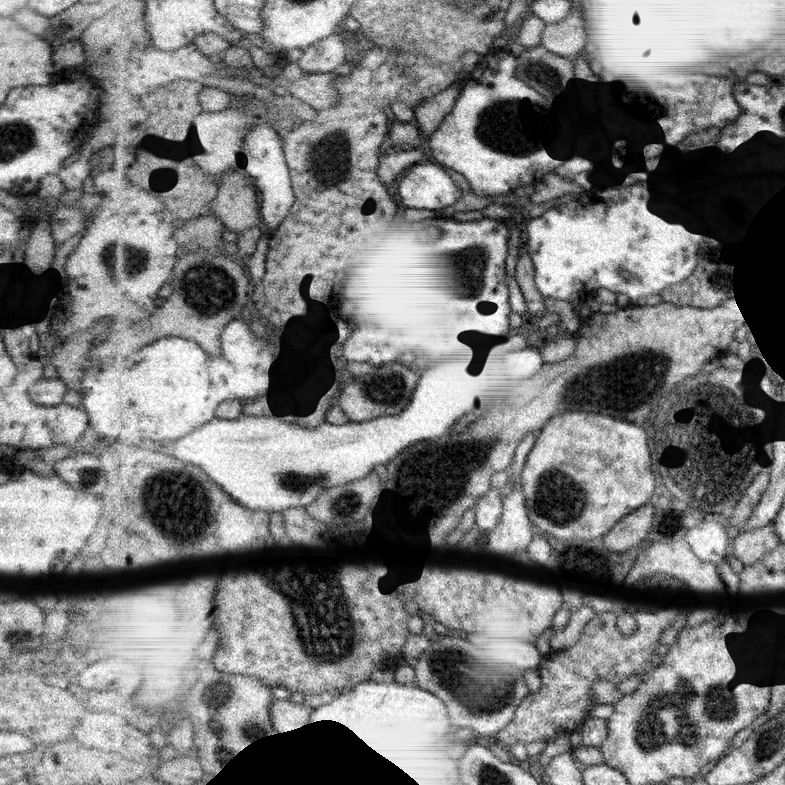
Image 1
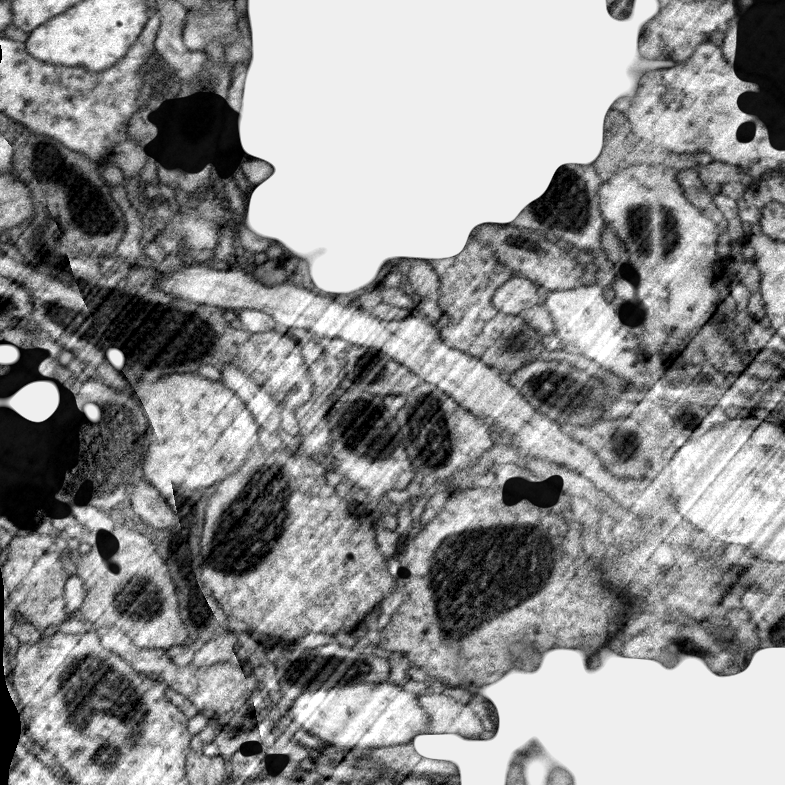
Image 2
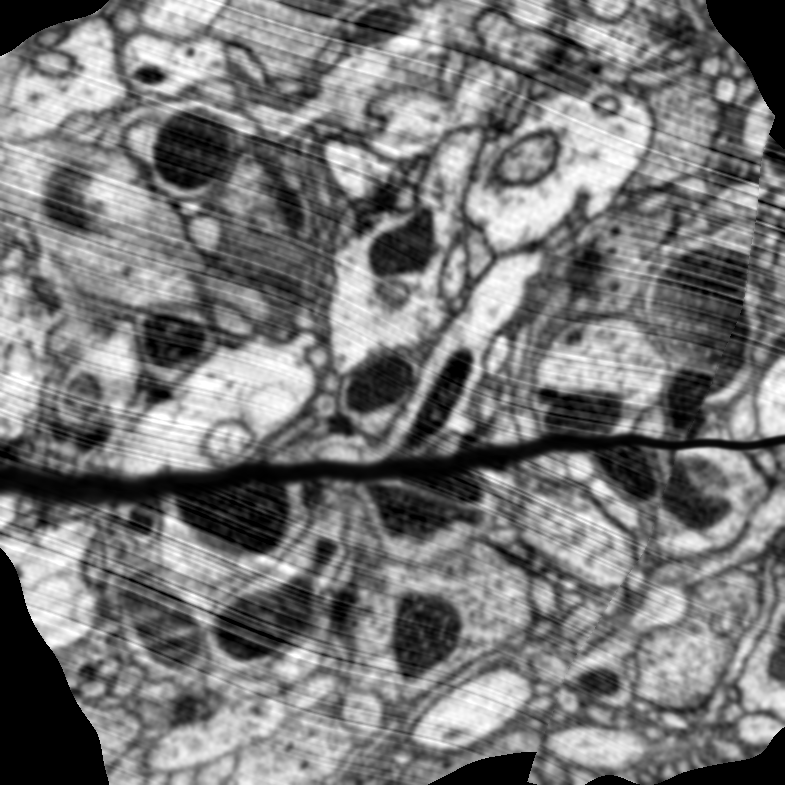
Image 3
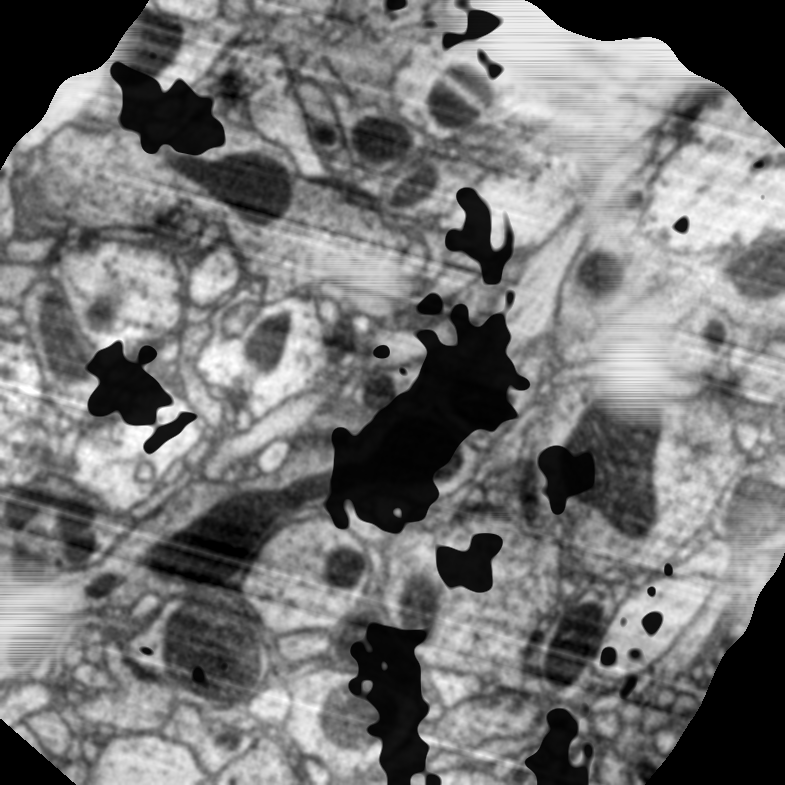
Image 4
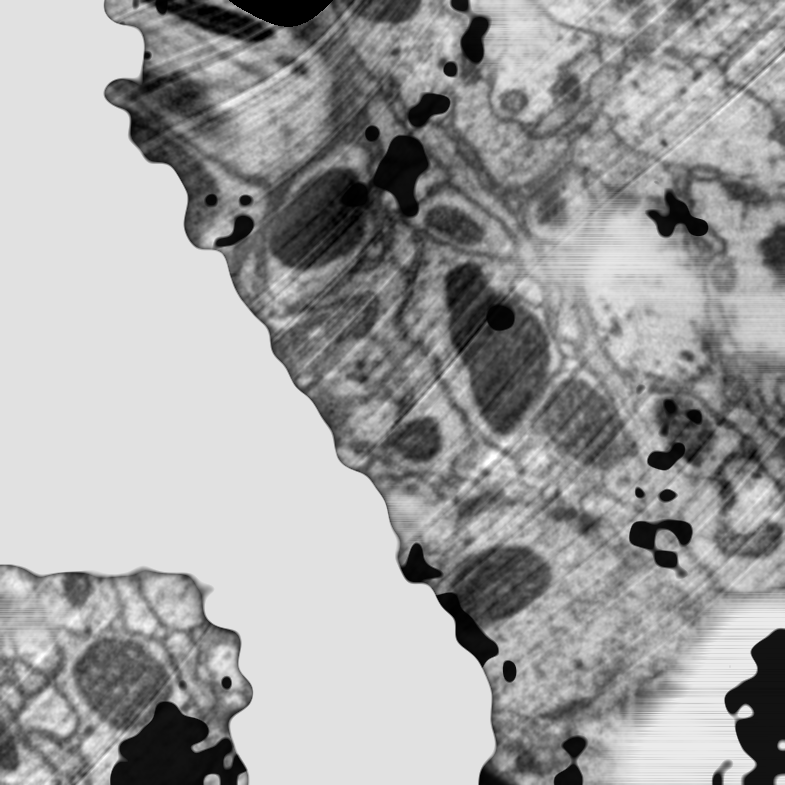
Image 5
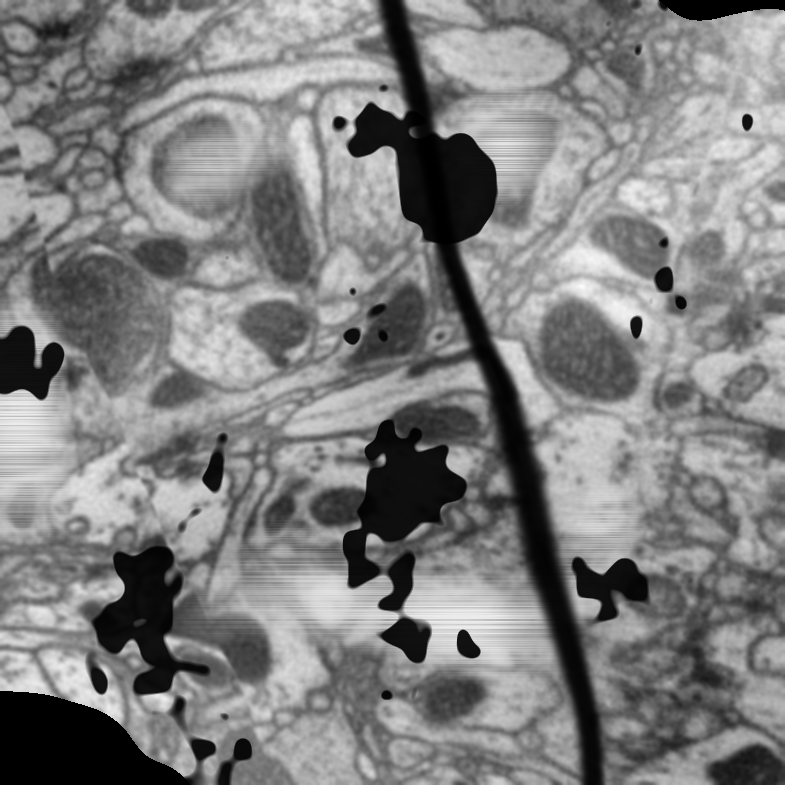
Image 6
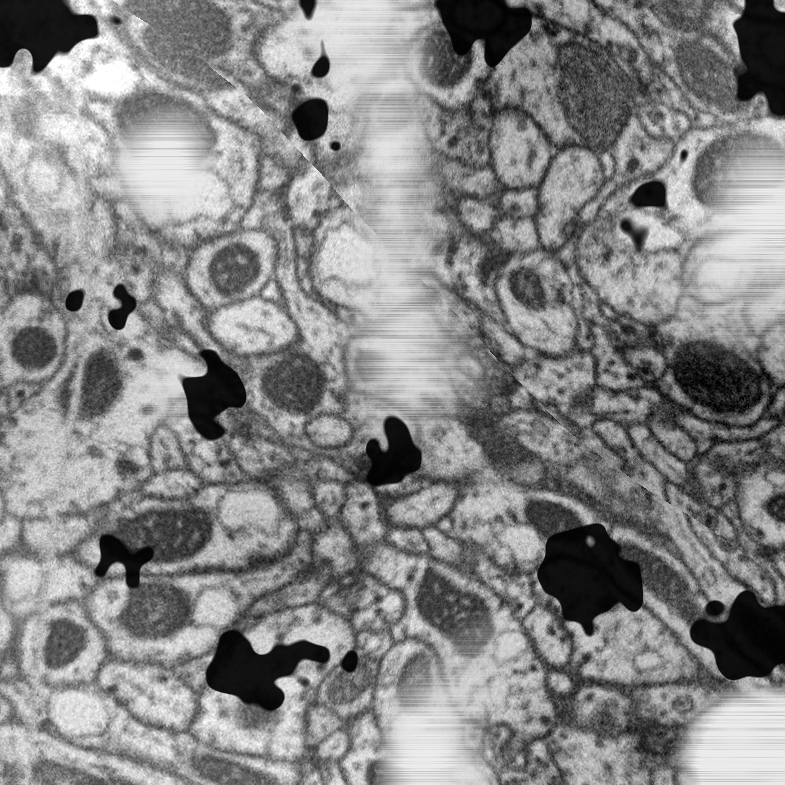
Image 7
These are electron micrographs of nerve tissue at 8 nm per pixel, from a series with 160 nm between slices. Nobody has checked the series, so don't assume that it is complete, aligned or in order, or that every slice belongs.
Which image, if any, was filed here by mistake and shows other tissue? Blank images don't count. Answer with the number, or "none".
7

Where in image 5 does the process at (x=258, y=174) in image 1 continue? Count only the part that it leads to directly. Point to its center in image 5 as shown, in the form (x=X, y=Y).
(x=536, y=51)

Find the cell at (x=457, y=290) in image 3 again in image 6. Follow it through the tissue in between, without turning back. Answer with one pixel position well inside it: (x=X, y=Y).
(x=226, y=571)

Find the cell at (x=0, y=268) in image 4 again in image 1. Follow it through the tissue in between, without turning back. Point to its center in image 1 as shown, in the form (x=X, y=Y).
(x=566, y=38)

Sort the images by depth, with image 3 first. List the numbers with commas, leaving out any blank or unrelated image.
3, 6, 1, 4, 2, 5

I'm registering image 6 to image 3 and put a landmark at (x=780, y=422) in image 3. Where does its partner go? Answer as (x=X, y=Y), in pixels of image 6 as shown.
(x=67, y=199)

